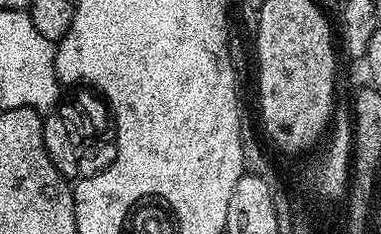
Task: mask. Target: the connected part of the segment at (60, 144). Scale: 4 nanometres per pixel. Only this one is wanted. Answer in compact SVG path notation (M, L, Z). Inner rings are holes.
M86 94L90 95L74 95L70 103L59 102L42 120L44 149L48 149L52 165L56 165L58 172L70 181L95 175L105 169L114 157L116 136L111 116L97 94Z

